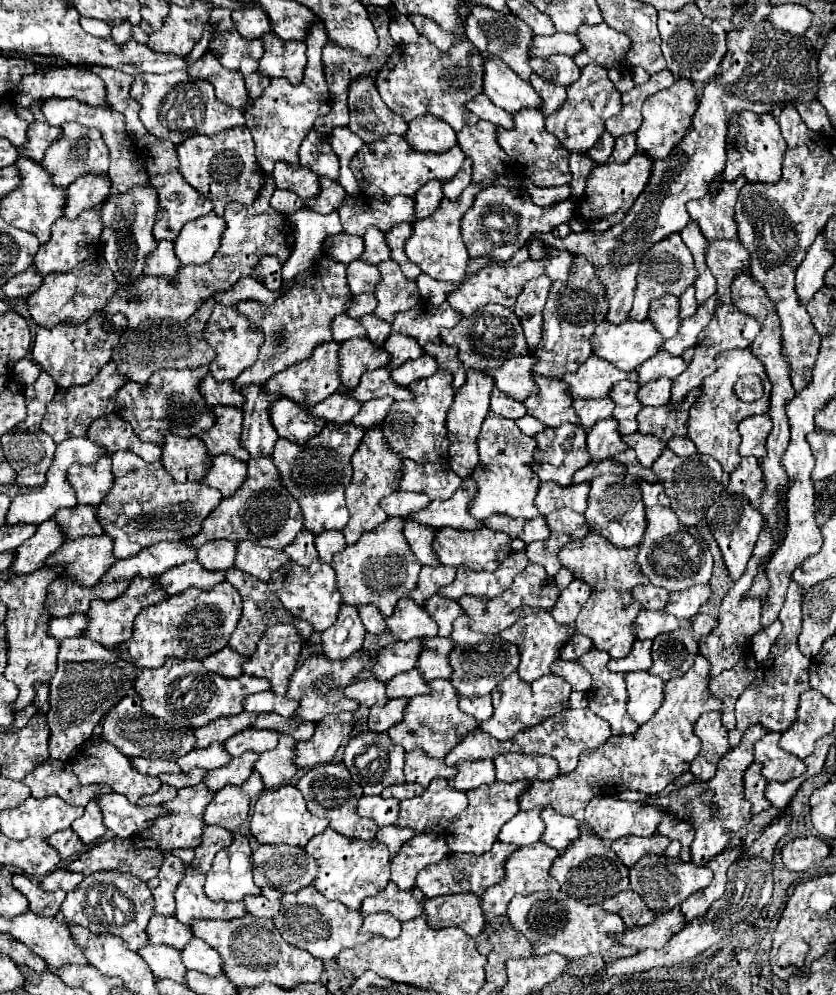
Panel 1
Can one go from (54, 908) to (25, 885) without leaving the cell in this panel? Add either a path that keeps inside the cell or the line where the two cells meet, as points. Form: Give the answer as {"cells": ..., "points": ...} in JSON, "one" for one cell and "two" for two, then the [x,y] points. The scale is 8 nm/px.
{"cells":"one","points":[[41,894]]}

